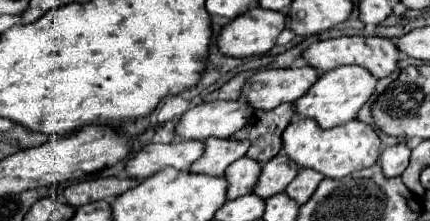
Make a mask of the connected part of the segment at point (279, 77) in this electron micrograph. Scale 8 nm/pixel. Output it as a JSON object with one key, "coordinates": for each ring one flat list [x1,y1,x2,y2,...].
{"coordinates":[[311,66,259,70,247,80,241,96,257,110,273,110,283,102,295,102,301,98,301,94,317,82,317,76,319,70,313,70]]}

